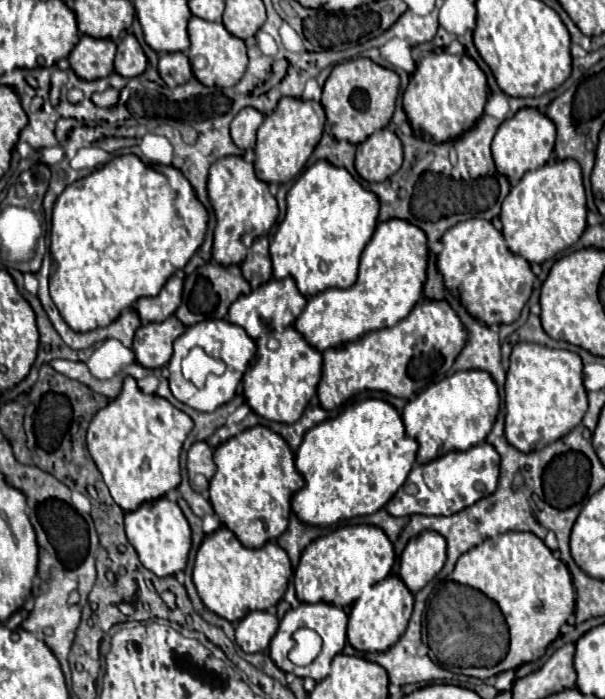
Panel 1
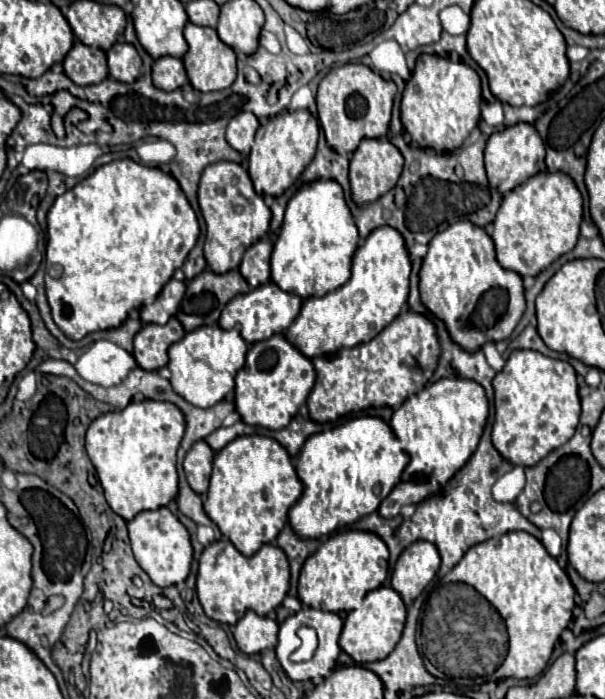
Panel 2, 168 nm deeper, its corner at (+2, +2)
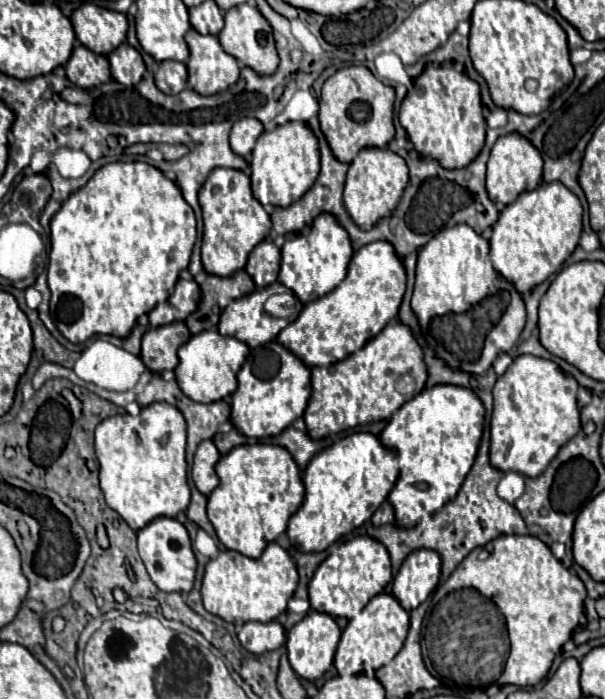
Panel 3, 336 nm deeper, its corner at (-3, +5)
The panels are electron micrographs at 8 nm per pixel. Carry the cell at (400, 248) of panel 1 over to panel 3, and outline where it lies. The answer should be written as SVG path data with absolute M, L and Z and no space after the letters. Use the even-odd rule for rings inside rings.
M386 241L364 245L354 253L344 281L328 295L304 305L300 315L278 333L278 343L294 353L306 367L328 367L378 335L398 315L406 291L402 261Z

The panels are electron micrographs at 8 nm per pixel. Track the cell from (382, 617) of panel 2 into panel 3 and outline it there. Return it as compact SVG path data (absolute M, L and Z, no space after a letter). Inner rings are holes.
M388 593L376 595L354 619L348 621L346 629L342 631L334 667L338 675L374 675L376 669L390 663L396 653L402 649L404 639L408 635L408 611Z

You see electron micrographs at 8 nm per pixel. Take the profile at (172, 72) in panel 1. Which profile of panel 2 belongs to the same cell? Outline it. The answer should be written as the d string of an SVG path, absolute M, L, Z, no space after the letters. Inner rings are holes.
M157 58L153 64L153 84L161 90L177 90L183 84L187 84L187 74L181 58Z

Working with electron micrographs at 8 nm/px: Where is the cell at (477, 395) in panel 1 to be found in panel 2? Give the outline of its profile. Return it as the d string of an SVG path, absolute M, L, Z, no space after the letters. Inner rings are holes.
M441 378L419 394L413 394L413 398L407 398L401 408L393 412L389 422L411 458L403 472L403 480L437 478L447 484L477 448L487 416L489 400L483 386L467 378Z

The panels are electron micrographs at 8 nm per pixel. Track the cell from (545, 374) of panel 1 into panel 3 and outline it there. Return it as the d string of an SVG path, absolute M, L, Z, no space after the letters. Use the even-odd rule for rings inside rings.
M534 355L516 357L494 385L490 463L502 473L516 471L524 477L542 475L560 447L580 431L576 393L576 379L562 373L554 361L534 359Z

